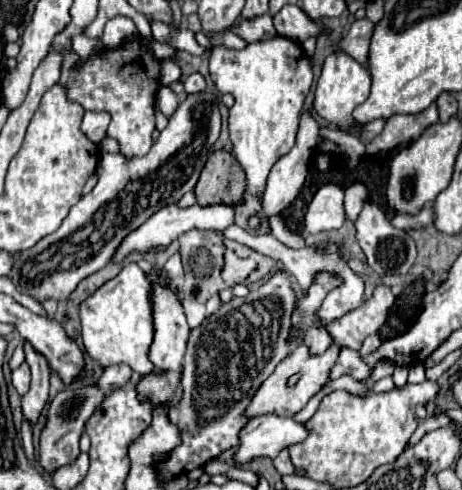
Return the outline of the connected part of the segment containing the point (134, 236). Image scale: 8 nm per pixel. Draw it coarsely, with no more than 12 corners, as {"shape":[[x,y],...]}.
{"shape":[[234,206],[180,208],[152,214],[120,244],[114,260],[132,250],[166,248],[182,232],[224,230]]}

